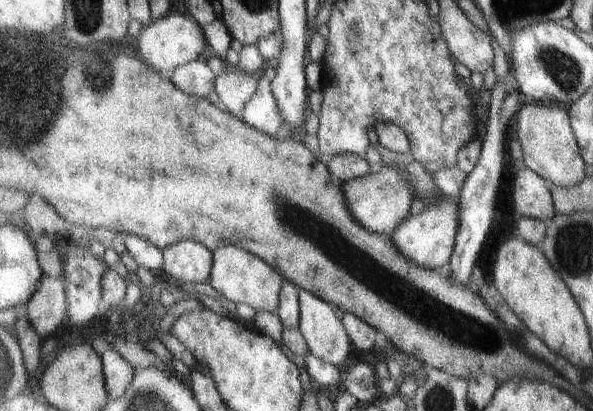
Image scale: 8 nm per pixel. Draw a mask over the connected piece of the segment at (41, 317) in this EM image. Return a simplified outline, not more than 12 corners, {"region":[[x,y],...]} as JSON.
{"region":[[44,275],[28,319],[44,340],[69,313],[65,281]]}

